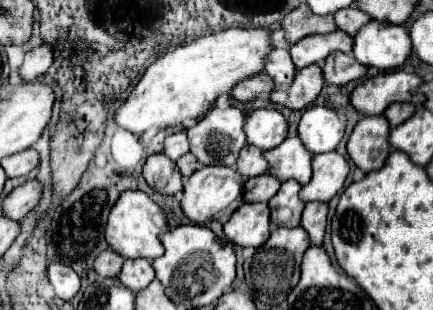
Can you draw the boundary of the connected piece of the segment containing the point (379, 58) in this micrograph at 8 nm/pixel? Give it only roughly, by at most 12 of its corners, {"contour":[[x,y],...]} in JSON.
{"contour":[[375,19],[355,35],[353,55],[381,71],[411,51],[405,27]]}

